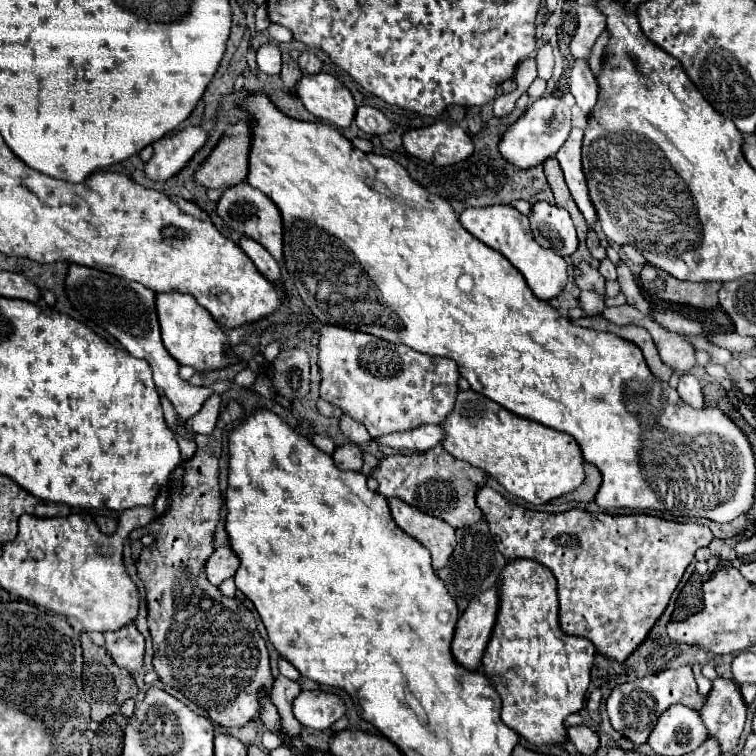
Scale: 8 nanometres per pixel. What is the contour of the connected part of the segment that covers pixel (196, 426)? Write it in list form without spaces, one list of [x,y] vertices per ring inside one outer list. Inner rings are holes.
[[[210,395],[202,411],[188,419],[187,427],[194,434],[211,435],[218,419],[218,395]]]

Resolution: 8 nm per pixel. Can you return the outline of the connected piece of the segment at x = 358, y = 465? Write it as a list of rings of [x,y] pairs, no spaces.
[[[354,443],[336,447],[332,459],[338,469],[344,469],[344,471],[360,471],[362,469],[362,451]]]

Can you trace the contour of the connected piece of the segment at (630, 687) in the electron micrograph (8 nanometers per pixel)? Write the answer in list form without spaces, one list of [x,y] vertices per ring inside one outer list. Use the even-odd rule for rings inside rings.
[[[688,665],[678,667],[678,669],[666,669],[662,673],[646,675],[638,681],[630,681],[630,683],[622,683],[622,685],[614,687],[610,697],[606,699],[606,709],[608,709],[608,717],[610,717],[612,727],[618,733],[622,733],[624,737],[628,737],[634,745],[642,745],[648,741],[648,735],[654,729],[658,717],[670,705],[678,705],[678,703],[692,707],[696,711],[700,711],[706,703],[706,695],[700,695],[694,673]]]

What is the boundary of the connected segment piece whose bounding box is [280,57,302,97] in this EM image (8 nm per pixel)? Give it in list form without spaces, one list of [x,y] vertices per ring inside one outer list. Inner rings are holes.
[[[284,57],[284,67],[282,67],[282,73],[280,73],[280,79],[282,79],[284,87],[286,87],[294,97],[296,97],[294,85],[296,85],[296,81],[300,79],[300,75],[302,75],[302,71],[300,71],[298,61],[292,59],[292,57]]]

